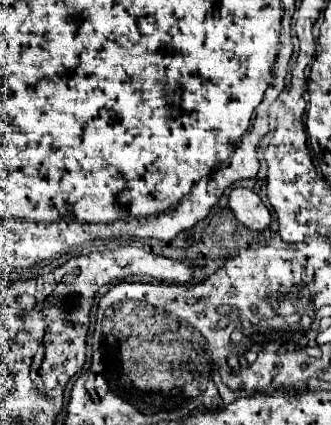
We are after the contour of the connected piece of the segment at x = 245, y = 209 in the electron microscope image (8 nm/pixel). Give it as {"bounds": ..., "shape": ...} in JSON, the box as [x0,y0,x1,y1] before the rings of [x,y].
{"bounds":[229,189,271,231],"shape":[[[233,189],[229,195],[229,207],[233,209],[237,221],[253,231],[263,231],[269,227],[271,215],[261,197],[251,189]]]}

